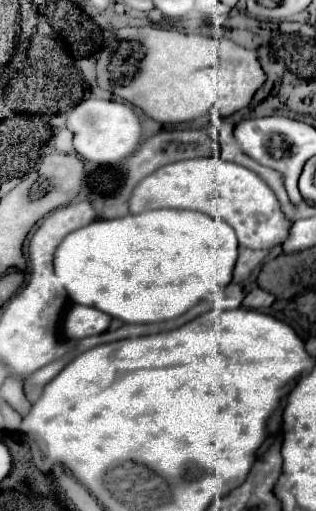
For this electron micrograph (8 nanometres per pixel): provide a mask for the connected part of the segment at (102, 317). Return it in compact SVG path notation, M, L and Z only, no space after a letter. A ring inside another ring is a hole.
M72 302L74 306L68 310L64 320L64 332L68 338L80 340L86 336L96 336L108 330L112 318L104 312L98 312L90 306L80 306L78 302Z

